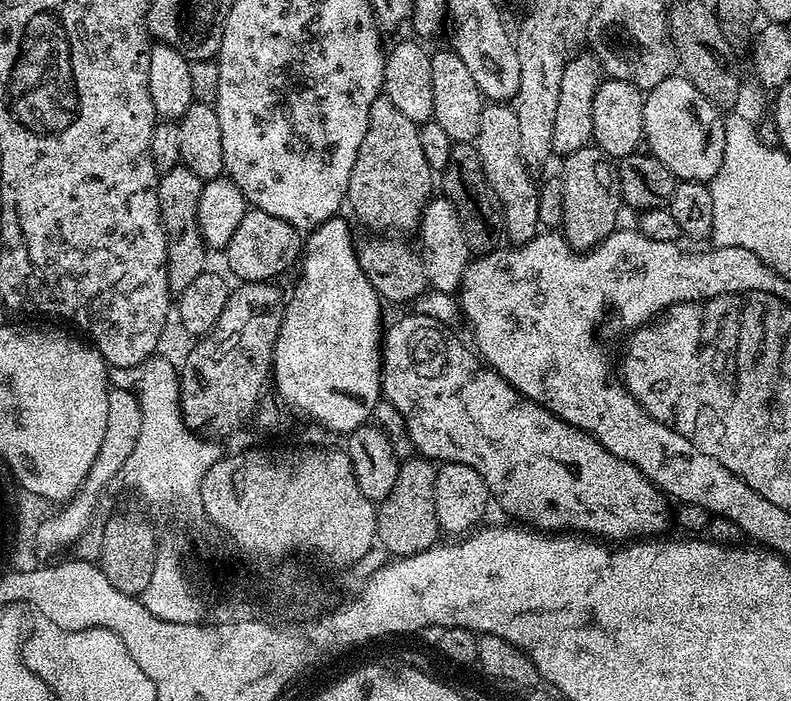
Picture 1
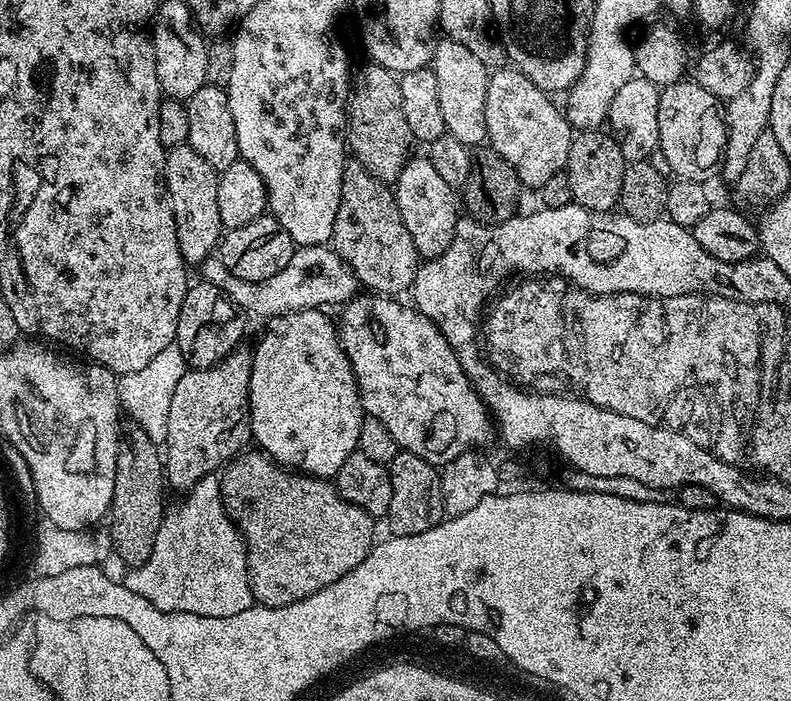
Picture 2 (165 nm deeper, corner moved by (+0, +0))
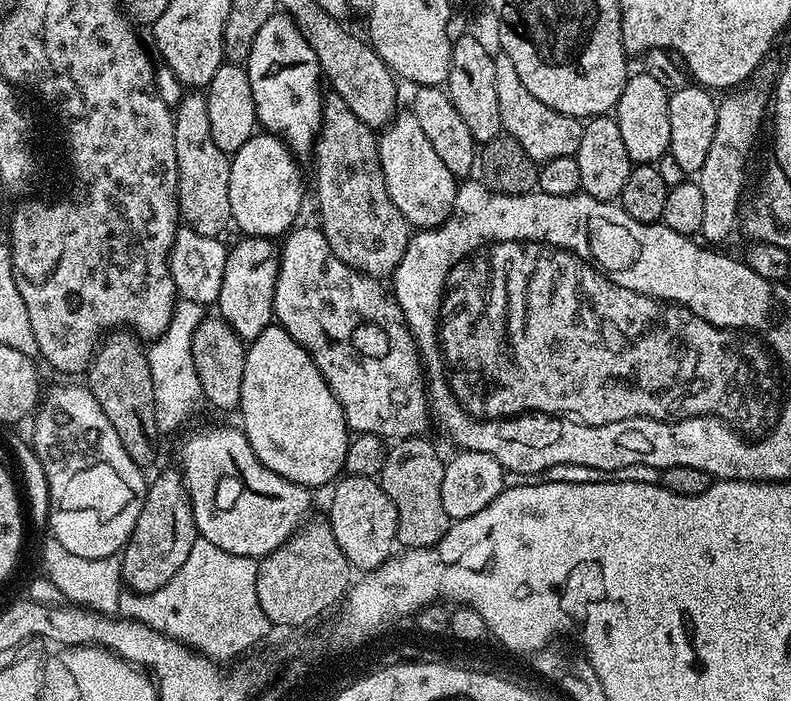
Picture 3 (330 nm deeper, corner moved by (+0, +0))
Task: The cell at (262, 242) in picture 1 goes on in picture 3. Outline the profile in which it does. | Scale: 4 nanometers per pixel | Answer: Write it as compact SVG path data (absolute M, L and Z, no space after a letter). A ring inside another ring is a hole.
M244 236L224 256L224 273L222 274L222 286L220 287L220 295L218 297L218 304L220 303L218 316L245 342L258 338L258 334L268 324L273 323L272 303L274 302L274 290L276 289L279 269L280 248L275 239L267 236Z

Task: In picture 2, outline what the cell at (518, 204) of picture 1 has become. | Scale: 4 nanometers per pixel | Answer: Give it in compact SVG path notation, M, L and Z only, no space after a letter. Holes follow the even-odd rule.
M501 66L489 75L488 89L486 90L486 130L488 131L487 143L494 149L498 155L518 174L521 185L525 189L532 188L538 190L554 174L565 171L568 166L568 155L572 145L574 129L568 123L568 117L563 111L556 109L556 104L549 93L544 92L526 74L522 74L519 67Z

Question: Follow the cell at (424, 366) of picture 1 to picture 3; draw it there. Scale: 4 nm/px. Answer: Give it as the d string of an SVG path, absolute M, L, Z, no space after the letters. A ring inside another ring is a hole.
M297 227L295 230L289 231L282 240L280 269L276 279L274 302L272 303L275 319L280 327L285 328L311 354L312 359L315 360L318 366L318 370L322 374L322 378L328 383L330 390L338 398L338 402L344 411L344 417L348 419L348 427L353 433L365 432L366 434L374 434L381 438L387 438L392 442L405 440L408 436L419 436L427 433L428 416L430 420L430 392L426 387L426 376L422 371L420 354L416 351L416 339L413 338L411 330L408 329L408 324L404 321L402 310L396 305L396 297L390 294L389 289L385 285L384 288L380 285L383 283L377 277L368 276L364 272L354 270L350 266L346 266L346 262L338 259L334 254L334 250L330 250L324 233L320 231L319 227L299 228Z

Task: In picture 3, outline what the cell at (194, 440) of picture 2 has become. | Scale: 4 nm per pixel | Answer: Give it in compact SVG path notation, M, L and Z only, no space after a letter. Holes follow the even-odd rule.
M175 467L172 468L158 473L153 480L151 477L132 537L122 549L122 580L136 592L159 593L160 588L166 586L166 582L170 582L178 570L182 570L198 538L194 510L184 477Z

